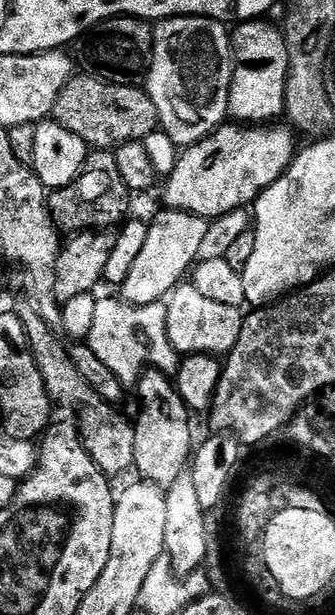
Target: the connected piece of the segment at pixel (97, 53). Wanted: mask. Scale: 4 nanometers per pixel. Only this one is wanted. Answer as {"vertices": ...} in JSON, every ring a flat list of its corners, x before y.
{"vertices":[[112,17,82,34,75,42,74,61,81,74,88,74,110,84,139,86,152,66,154,29,143,17]]}

